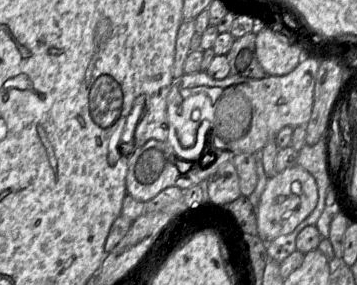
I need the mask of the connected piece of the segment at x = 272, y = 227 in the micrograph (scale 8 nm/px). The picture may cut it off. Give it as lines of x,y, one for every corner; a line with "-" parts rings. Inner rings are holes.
300,165
270,176
256,208
258,236
263,241
272,241
292,233
311,214
317,201
318,189
315,179

